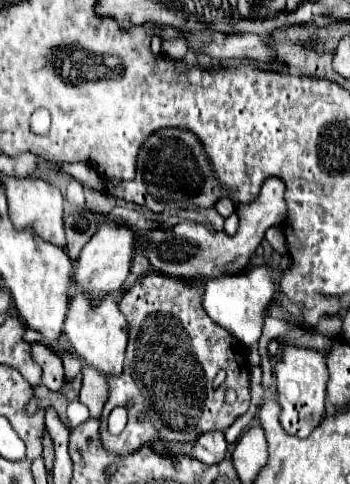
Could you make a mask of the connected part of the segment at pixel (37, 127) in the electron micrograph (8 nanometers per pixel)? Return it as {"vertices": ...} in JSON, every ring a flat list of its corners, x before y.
{"vertices":[[44,108,36,109,31,115,30,123,31,129,35,133,48,133,51,125,51,118,49,112]]}

